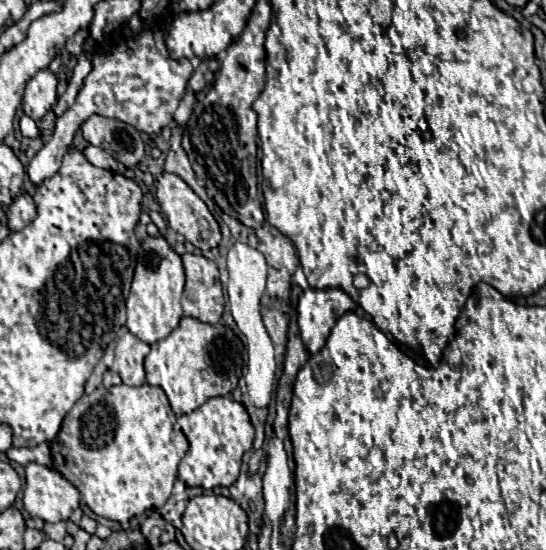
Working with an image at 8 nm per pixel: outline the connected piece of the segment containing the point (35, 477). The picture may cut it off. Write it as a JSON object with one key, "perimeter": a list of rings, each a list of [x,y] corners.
{"perimeter":[[[31,462],[25,470],[23,504],[29,516],[41,518],[49,524],[69,520],[71,512],[79,508],[77,488],[53,468]]]}

